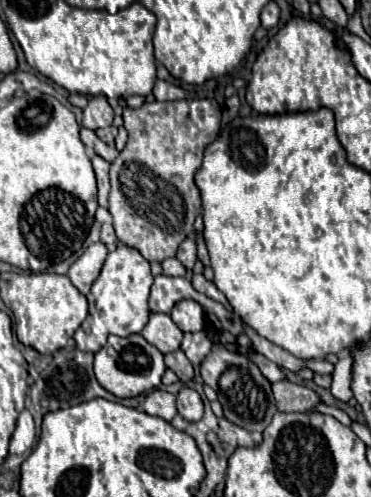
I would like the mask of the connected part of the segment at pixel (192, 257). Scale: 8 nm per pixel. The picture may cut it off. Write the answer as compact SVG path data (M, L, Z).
M188 237L186 241L182 241L176 257L178 257L178 261L180 261L188 271L192 271L194 263L196 263L196 241L190 239L190 237Z

